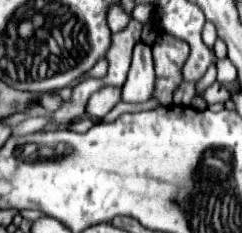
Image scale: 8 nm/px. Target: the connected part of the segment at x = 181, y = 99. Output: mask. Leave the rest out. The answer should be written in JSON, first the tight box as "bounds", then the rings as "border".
{"bounds":[174,82,196,106],"border":[[[182,82],[180,88],[174,92],[174,104],[190,106],[196,98],[196,82]]]}

